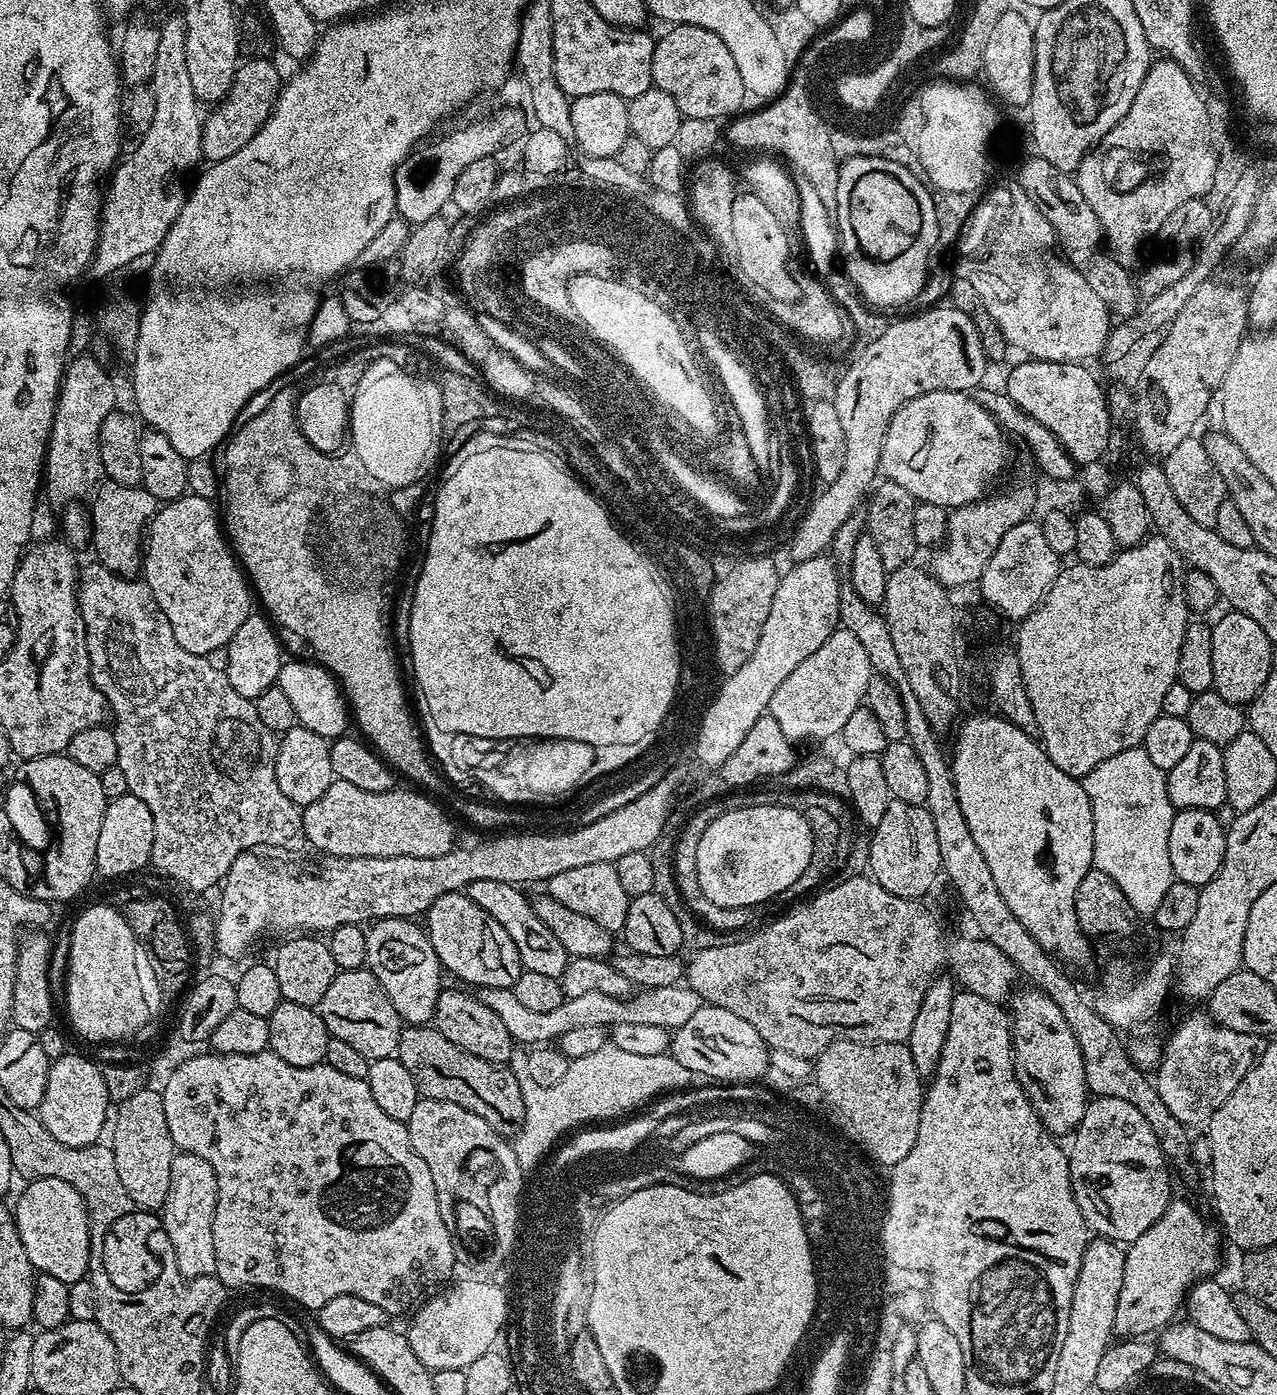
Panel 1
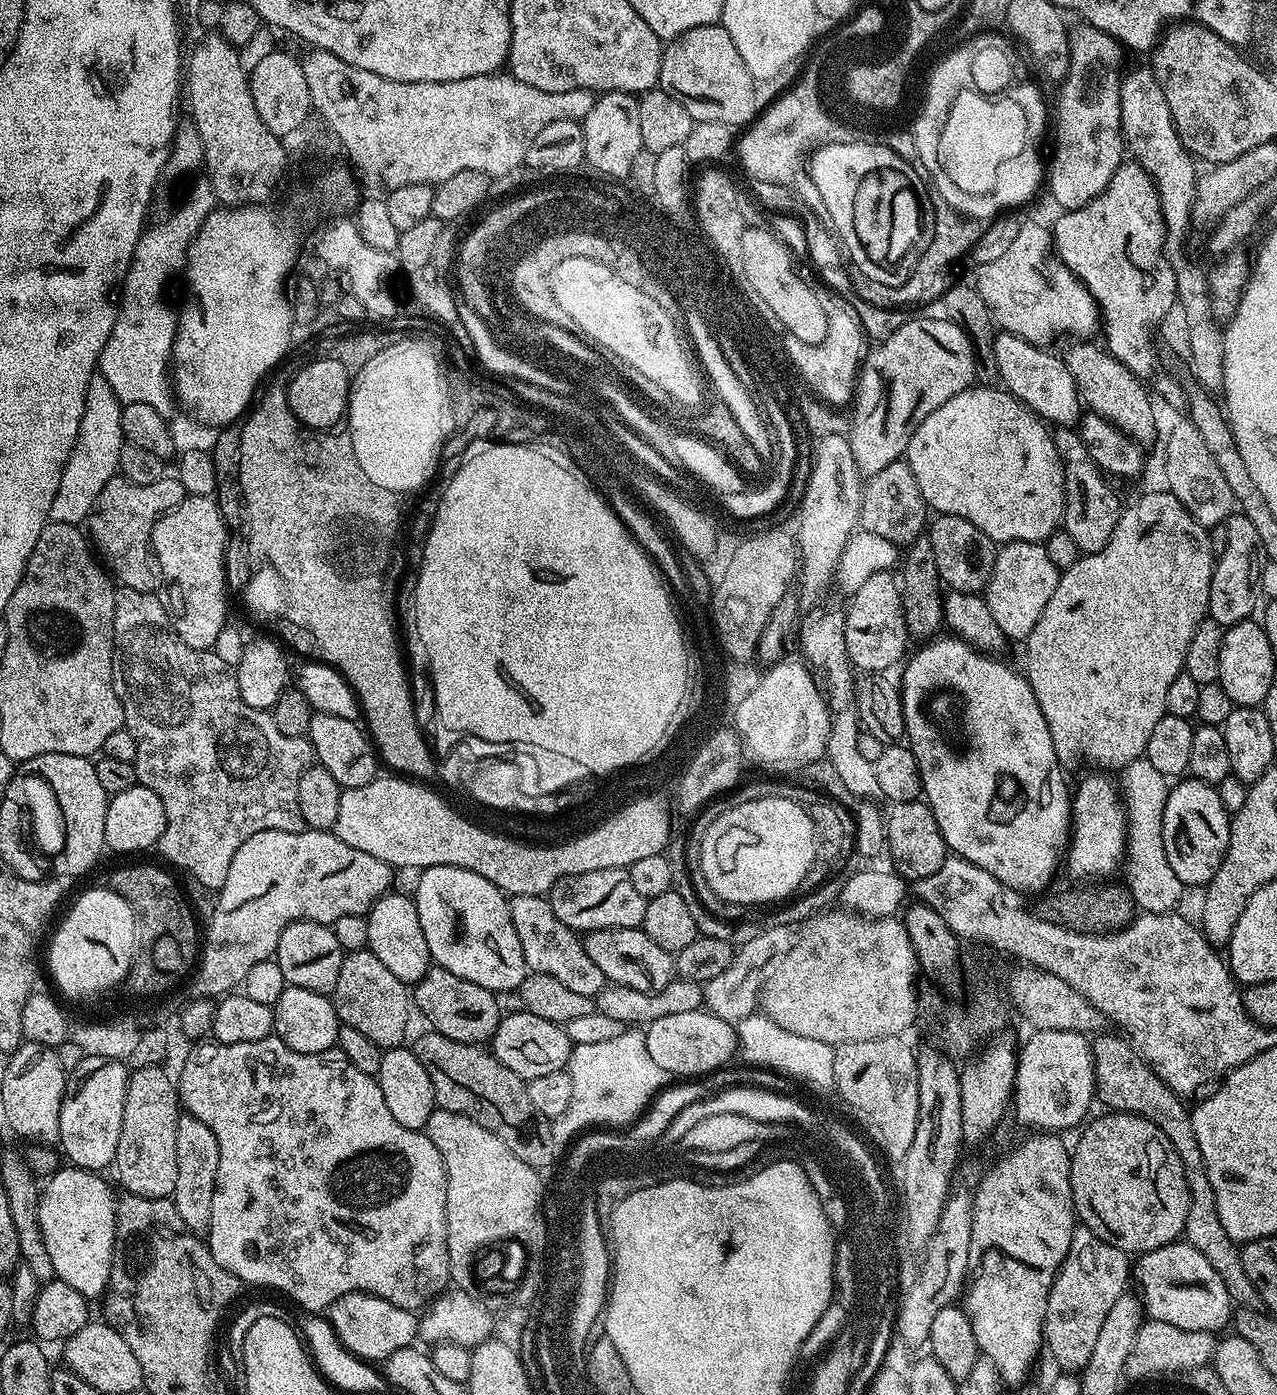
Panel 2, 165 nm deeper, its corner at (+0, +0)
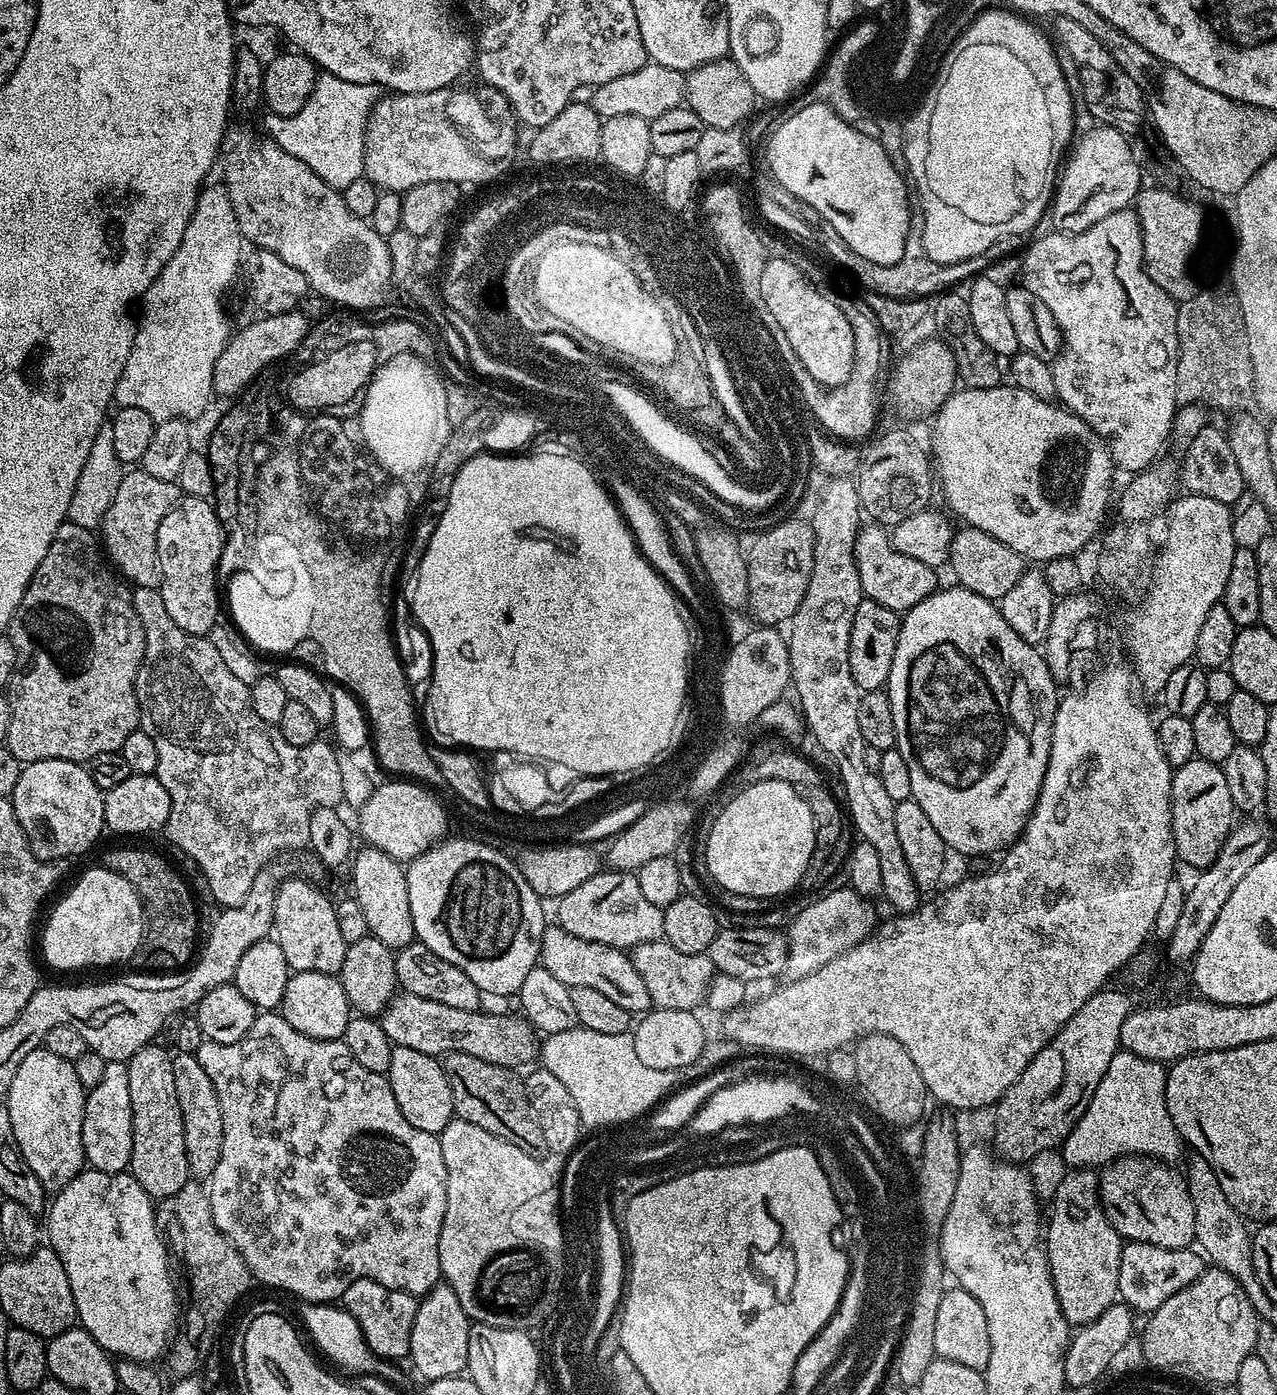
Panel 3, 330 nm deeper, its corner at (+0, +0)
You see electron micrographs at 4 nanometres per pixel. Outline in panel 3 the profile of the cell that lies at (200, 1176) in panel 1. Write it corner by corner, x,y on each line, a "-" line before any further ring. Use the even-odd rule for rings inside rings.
176,1052
172,1057
174,1090
178,1094
178,1106
182,1110
182,1126
186,1134
186,1162
189,1173
197,1181
204,1182
214,1174
218,1158
222,1154
222,1106
210,1082
210,1074
202,1070
202,1062
190,1052

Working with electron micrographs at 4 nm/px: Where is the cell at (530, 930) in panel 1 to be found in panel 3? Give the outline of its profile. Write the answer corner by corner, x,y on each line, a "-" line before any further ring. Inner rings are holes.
559,926
545,927
542,938
540,939
540,958
539,967
550,970
558,982
562,982
565,989
586,986
590,990
599,990
606,998
610,998
616,1005
622,1006
622,1010
633,1014
643,1014
653,1007
650,998
650,990
646,990
646,982
642,982
642,977
638,970
634,970
634,962
631,955
623,948
606,946
602,942
590,942
586,938
578,938
570,934
566,929

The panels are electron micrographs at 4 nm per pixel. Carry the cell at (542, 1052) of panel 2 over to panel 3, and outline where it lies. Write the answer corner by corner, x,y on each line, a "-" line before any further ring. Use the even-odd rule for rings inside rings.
401,991
392,997
378,1019
397,1048
422,1050
422,1054
437,1058
450,1052
474,1054
474,1058
482,1058
482,1062
497,1064
499,1068
537,1059
538,1033
523,1015
491,1016
484,1011
457,1010
454,1006
442,1006
442,1002
430,1002
430,998
418,998

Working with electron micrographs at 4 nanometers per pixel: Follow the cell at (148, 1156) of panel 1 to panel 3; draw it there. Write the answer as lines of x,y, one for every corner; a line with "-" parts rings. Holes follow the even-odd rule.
153,1042
142,1046
142,1050
126,1061
134,1130
130,1171
138,1186
142,1186
142,1190
146,1190
146,1194
156,1202
165,1200
170,1194
178,1194
178,1190
190,1182
182,1110
174,1090
173,1053
158,1045

